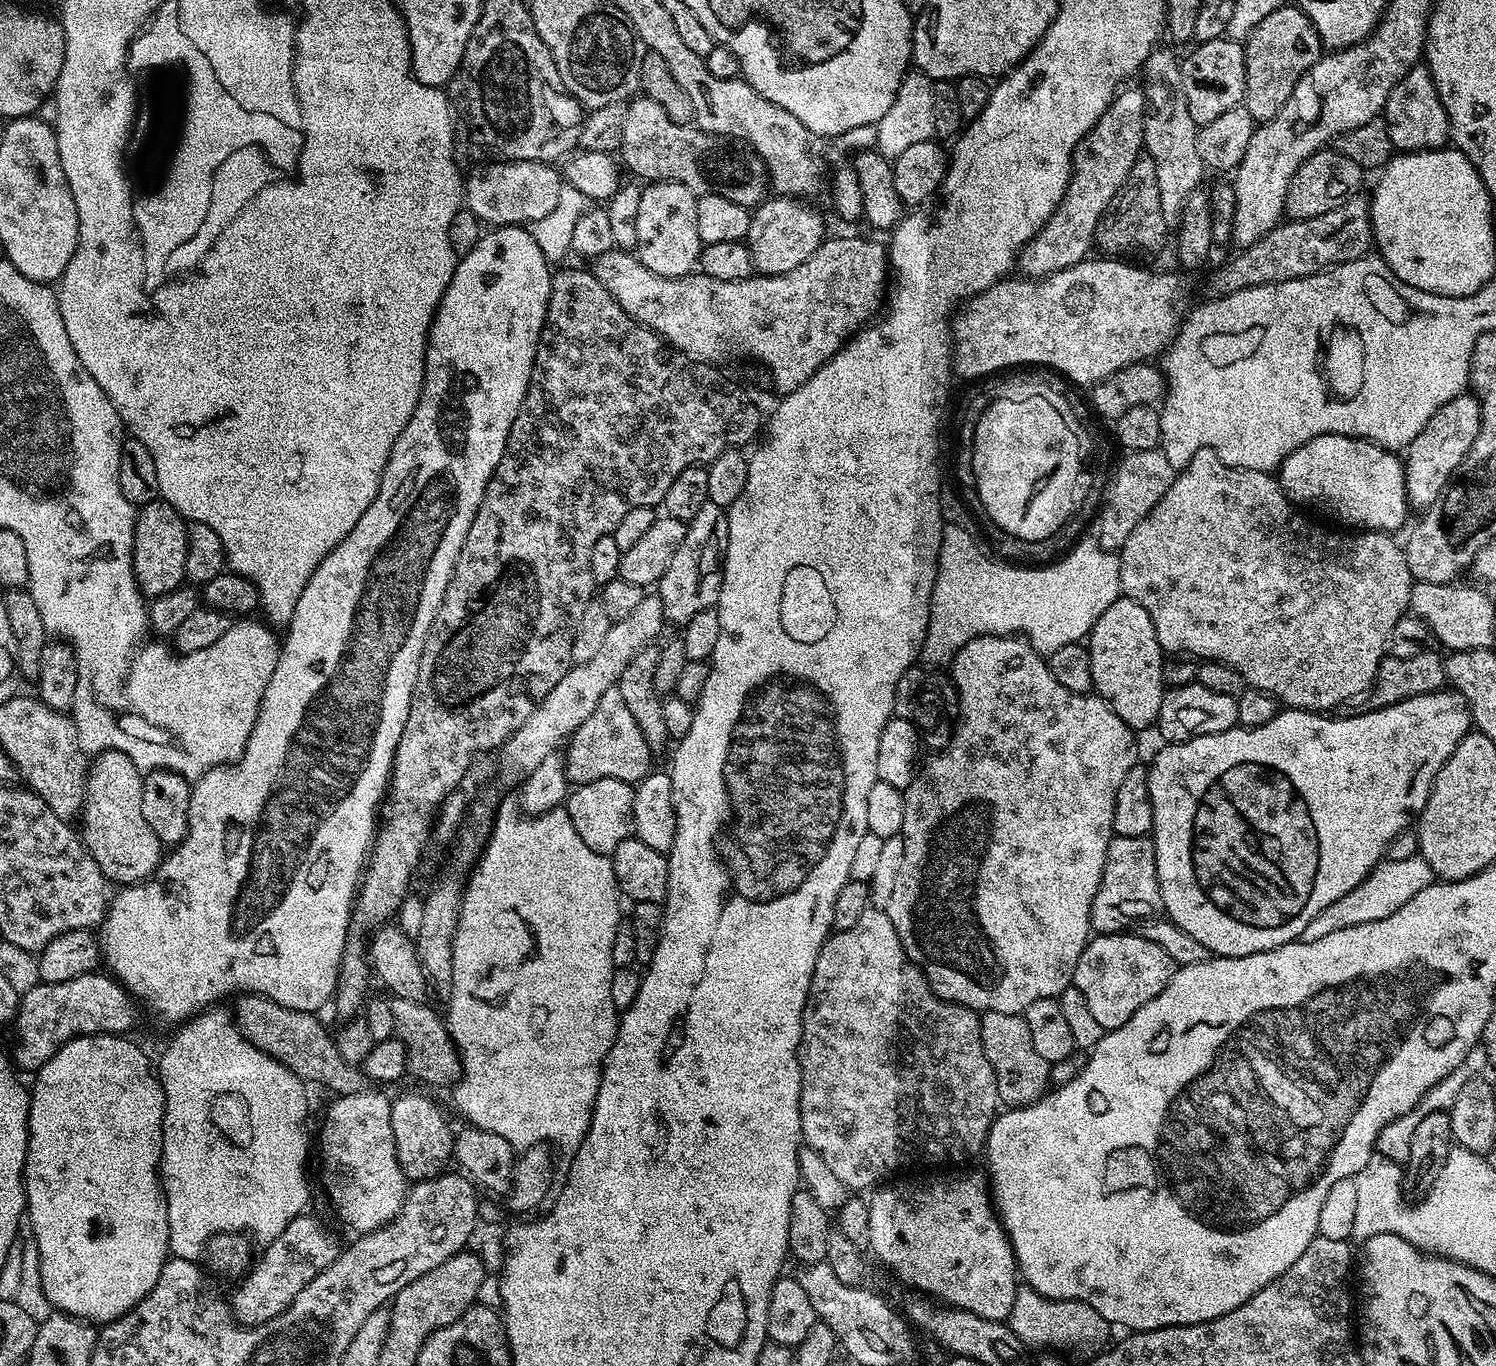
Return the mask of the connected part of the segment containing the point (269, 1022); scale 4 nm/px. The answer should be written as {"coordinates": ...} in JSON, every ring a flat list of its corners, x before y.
{"coordinates":[[240,994,235,997,234,1019,240,1033,250,1043,258,1046,270,1058,282,1062,290,1071,305,1082,313,1080,316,1084,325,1084,332,1094,362,1094,366,1091,366,1077,363,1067,347,1064,334,1050,334,1036,324,1029,319,1015,302,1010,290,1010,278,1006,265,996]]}

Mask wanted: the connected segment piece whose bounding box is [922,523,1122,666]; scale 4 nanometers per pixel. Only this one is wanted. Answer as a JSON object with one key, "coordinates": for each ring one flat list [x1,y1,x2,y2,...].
{"coordinates":[[945,523,942,546,938,554,938,574,930,602,930,622,924,639,922,660,928,666,951,665,953,658,970,642,979,636,1010,636,1019,634,1029,640,1039,656,1047,658,1061,646,1081,643,1091,632,1094,622,1102,618,1106,606,1120,599,1120,557,1108,552,1099,539,1081,538,1072,545,1063,558,1047,566,1020,566,1011,568,991,560,976,545,973,533,956,524]]}

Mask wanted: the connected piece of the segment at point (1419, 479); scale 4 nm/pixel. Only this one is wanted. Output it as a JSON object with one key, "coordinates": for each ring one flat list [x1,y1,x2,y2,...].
{"coordinates":[[1472,394,1455,396,1446,406,1422,426,1422,434,1414,438,1403,457,1404,485,1408,495,1408,503,1413,509,1427,510,1444,495,1448,481,1452,479,1456,467,1463,462,1470,446,1474,446,1474,438,1478,438,1480,429,1480,402]]}

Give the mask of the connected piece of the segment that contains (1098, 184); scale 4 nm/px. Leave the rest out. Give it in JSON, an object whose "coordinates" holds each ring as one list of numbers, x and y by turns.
{"coordinates":[[1143,87,1127,88,1117,91,1102,118,1076,147,1068,193,1052,217,1044,223,1040,233,1019,254,1018,268,1024,271,1021,273,1025,277,1039,278,1066,270,1085,259,1091,253,1088,251,1093,251,1098,222,1120,189,1128,183,1134,162,1145,151,1144,119,1148,113,1148,98]]}

